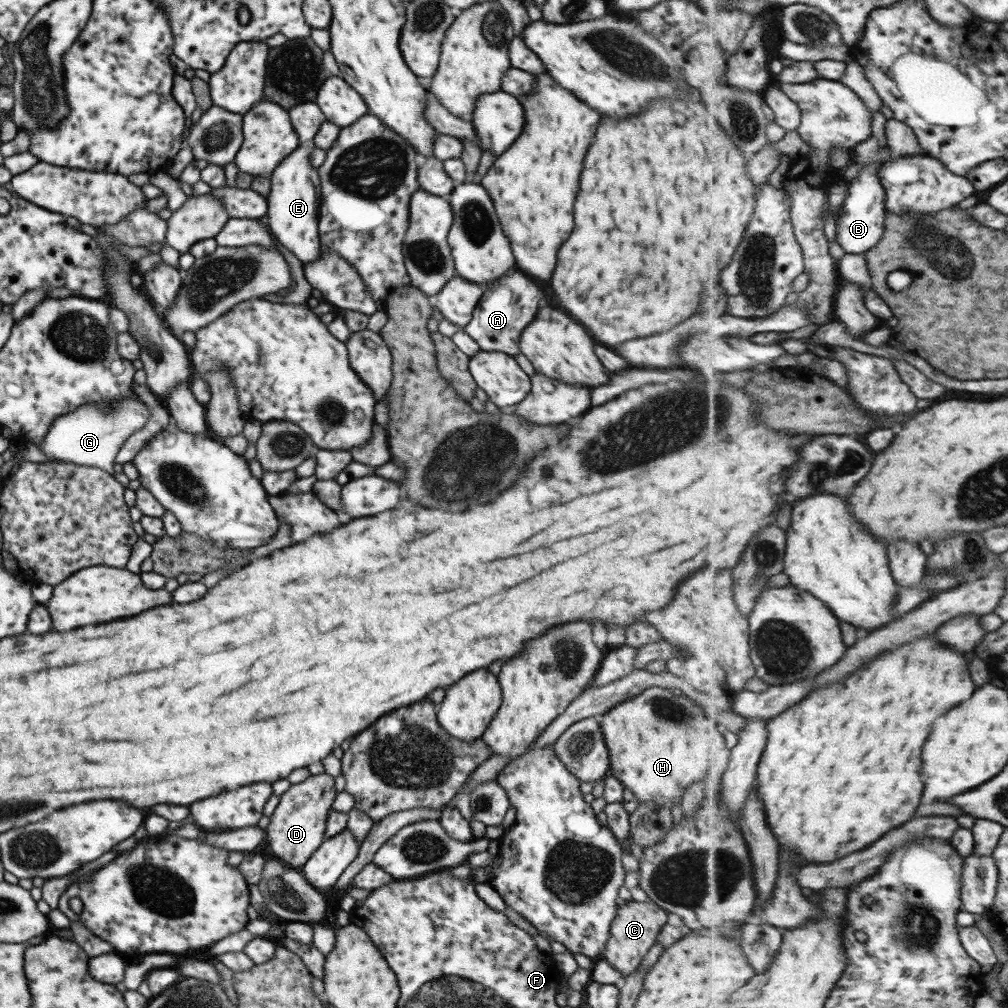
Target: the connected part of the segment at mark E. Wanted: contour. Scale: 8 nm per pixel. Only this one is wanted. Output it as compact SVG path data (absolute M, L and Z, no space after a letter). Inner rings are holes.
M300 144L269 177L271 192L267 199L267 218L271 234L302 262L314 262L322 256L323 245L319 238L319 212L321 204L320 179L315 167L309 164L312 145Z

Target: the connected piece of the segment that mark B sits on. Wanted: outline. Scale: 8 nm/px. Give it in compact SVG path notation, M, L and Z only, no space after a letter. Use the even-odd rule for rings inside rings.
M877 165L862 168L860 174L849 184L849 194L836 214L837 240L848 253L862 254L882 242L888 221L887 191L878 174Z

